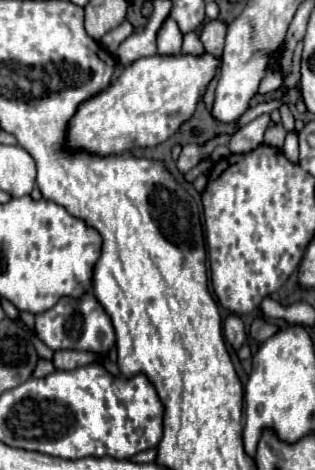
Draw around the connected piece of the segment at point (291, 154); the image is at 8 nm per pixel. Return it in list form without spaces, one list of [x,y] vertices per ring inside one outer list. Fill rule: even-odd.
[[[289,132],[285,138],[285,146],[283,146],[285,156],[291,162],[299,162],[299,144],[297,144],[297,132]]]

